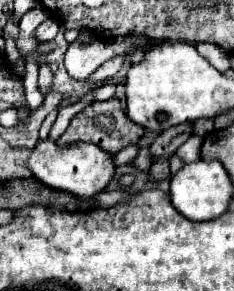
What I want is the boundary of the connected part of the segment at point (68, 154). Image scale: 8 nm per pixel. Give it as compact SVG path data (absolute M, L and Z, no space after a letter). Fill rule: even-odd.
M38 139L38 143L30 151L30 157L26 159L26 167L46 187L66 191L76 197L94 197L96 193L104 191L114 175L112 155L108 155L94 143L72 143L70 147L58 147L50 139Z

